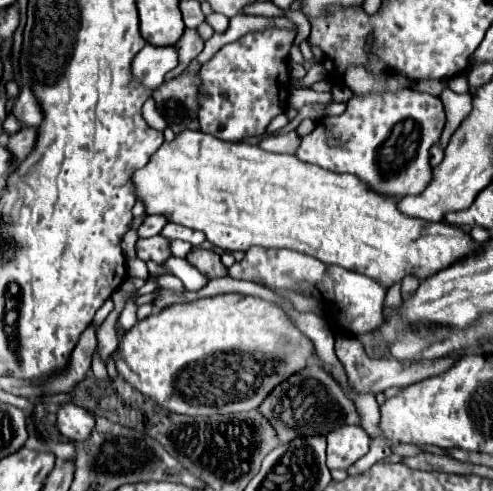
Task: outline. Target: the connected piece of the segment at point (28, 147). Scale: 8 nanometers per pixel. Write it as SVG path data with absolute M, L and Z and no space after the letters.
M20 129L18 133L10 135L6 147L12 155L12 163L20 163L20 159L24 159L32 151L34 139L36 139L36 129Z

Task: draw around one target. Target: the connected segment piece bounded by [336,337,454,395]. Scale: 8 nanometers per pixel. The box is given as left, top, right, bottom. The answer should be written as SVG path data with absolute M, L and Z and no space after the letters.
M336 337L336 355L340 359L340 363L344 365L344 371L348 375L348 385L352 387L354 393L382 393L388 387L408 387L412 383L418 383L430 375L442 373L444 369L448 369L448 365L452 365L452 357L440 357L438 361L428 361L428 365L420 365L420 369L404 369L404 365L396 365L396 361L386 359L386 361L376 361L370 359L364 351L364 345L356 339L356 337Z

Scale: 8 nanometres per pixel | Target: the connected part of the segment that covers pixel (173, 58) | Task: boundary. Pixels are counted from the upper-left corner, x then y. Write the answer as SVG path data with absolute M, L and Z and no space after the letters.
M146 45L132 61L132 75L134 79L146 87L156 89L164 83L164 75L178 65L178 53L174 47L160 49Z

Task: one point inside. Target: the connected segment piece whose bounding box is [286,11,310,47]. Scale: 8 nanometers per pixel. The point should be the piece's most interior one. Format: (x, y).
(299, 19)

